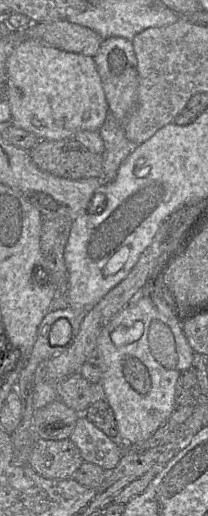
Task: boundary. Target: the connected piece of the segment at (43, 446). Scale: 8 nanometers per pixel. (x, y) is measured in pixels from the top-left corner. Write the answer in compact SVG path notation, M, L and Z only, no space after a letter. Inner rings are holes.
M69 438L37 439L28 460L28 465L46 479L69 479L82 463L79 449Z

